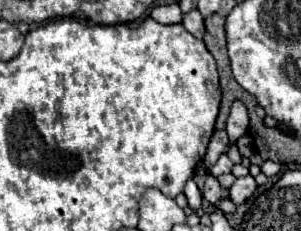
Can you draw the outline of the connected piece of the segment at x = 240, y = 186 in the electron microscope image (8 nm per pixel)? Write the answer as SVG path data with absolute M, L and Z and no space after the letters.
M244 176L244 178L238 178L234 184L232 184L232 188L230 188L230 200L234 202L234 204L242 204L246 198L250 198L252 194L254 194L254 190L256 190L256 180L254 180L254 176Z

